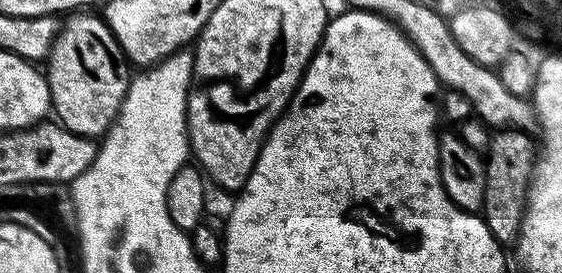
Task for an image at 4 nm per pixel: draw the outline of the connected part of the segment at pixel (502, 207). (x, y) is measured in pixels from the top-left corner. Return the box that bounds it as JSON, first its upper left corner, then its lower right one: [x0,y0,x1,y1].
[483,128,535,244]

